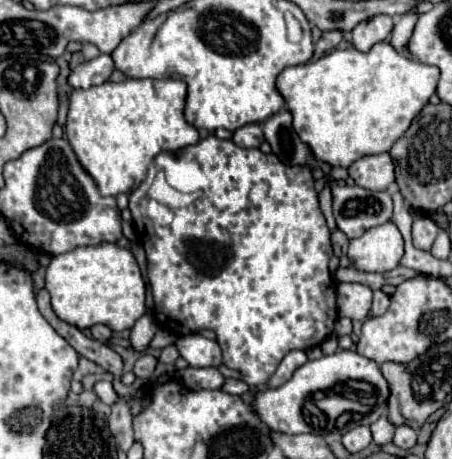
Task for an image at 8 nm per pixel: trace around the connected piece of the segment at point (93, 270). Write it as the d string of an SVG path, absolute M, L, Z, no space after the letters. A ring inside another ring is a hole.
M116 243L76 247L68 253L54 255L46 267L44 281L56 315L78 329L90 329L102 323L112 331L124 331L144 315L146 285L138 263L130 249L122 249Z

